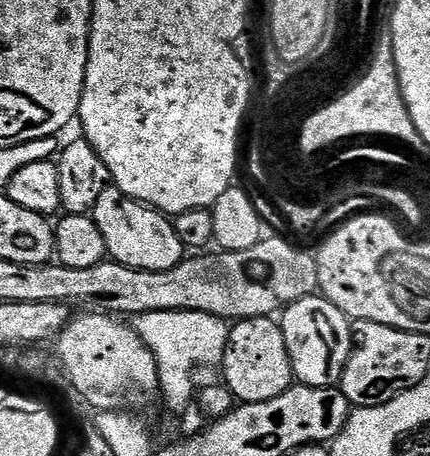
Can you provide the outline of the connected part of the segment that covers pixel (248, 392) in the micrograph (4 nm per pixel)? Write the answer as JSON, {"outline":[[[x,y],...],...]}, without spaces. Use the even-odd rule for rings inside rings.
{"outline":[[[275,317],[241,318],[228,331],[222,363],[223,385],[237,403],[265,402],[282,396],[294,384],[286,340]]]}

